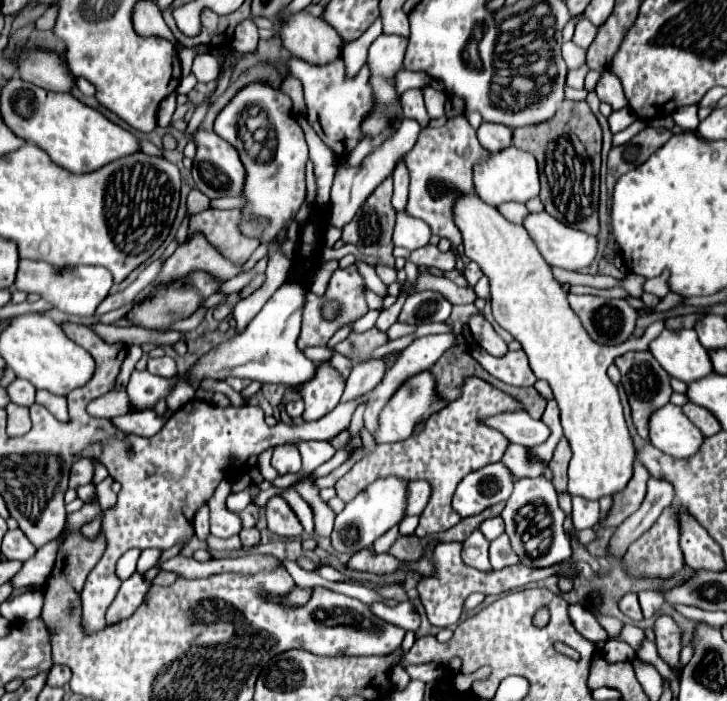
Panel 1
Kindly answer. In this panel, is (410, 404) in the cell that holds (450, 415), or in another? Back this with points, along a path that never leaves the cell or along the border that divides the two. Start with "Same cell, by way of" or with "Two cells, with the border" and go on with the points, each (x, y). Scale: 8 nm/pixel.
Two cells, with the border (425, 422), (434, 413), (437, 413), (438, 411), (440, 411), (440, 409), (443, 409), (447, 405), (447, 402)

